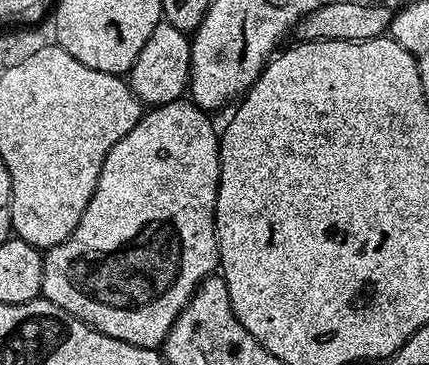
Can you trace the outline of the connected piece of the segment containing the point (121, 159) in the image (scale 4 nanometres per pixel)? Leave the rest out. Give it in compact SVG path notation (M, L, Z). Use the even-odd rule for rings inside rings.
M180 99L173 103L165 103L164 105L156 105L148 108L143 116L139 118L139 122L133 127L133 131L129 131L129 135L125 135L117 143L113 143L113 147L109 151L109 155L105 155L105 163L101 163L101 175L97 187L93 191L93 195L89 199L89 203L85 207L85 211L81 215L79 222L67 239L61 243L57 243L52 249L46 250L43 253L43 292L41 294L42 300L52 301L57 307L61 307L61 311L65 311L69 315L73 315L79 321L83 321L92 329L101 331L105 335L109 335L113 339L121 339L130 345L136 345L142 349L154 349L162 346L163 340L167 338L167 333L173 327L173 323L177 319L177 315L189 303L189 299L194 295L195 290L199 288L199 284L205 280L206 277L212 276L216 272L219 265L219 241L215 237L215 200L217 199L217 191L219 190L219 133L217 129L211 126L211 121L204 110L196 107L194 101L190 99Z

